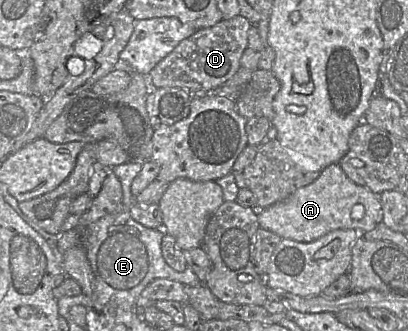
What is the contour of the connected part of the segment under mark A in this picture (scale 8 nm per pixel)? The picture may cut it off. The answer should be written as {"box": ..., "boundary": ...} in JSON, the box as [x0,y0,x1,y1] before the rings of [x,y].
{"box":[258,164,382,243],"boundary":[[[331,164],[329,166],[327,166],[325,169],[323,169],[319,175],[319,177],[313,182],[311,183],[310,185],[308,186],[305,186],[305,187],[302,187],[302,188],[299,188],[298,190],[296,190],[292,195],[290,195],[288,198],[286,198],[285,200],[279,202],[279,203],[276,203],[266,209],[264,209],[262,212],[260,212],[258,214],[258,222],[259,222],[259,225],[260,225],[260,228],[262,229],[265,229],[267,231],[270,231],[276,235],[278,235],[281,239],[290,239],[290,240],[293,240],[293,241],[296,241],[296,242],[302,242],[302,243],[309,243],[309,242],[313,242],[317,239],[319,239],[320,237],[328,234],[329,232],[332,232],[332,231],[335,231],[335,230],[338,230],[338,229],[353,229],[355,230],[357,233],[358,233],[358,238],[359,238],[359,233],[360,232],[369,232],[371,230],[373,230],[380,222],[382,222],[382,204],[381,204],[381,201],[380,201],[380,195],[381,194],[375,194],[373,193],[372,191],[370,191],[368,188],[364,187],[364,186],[360,186],[360,185],[357,185],[356,183],[354,183],[353,181],[351,181],[347,176],[346,174],[343,172],[343,170],[341,169],[341,167],[338,165],[338,164]]]}

